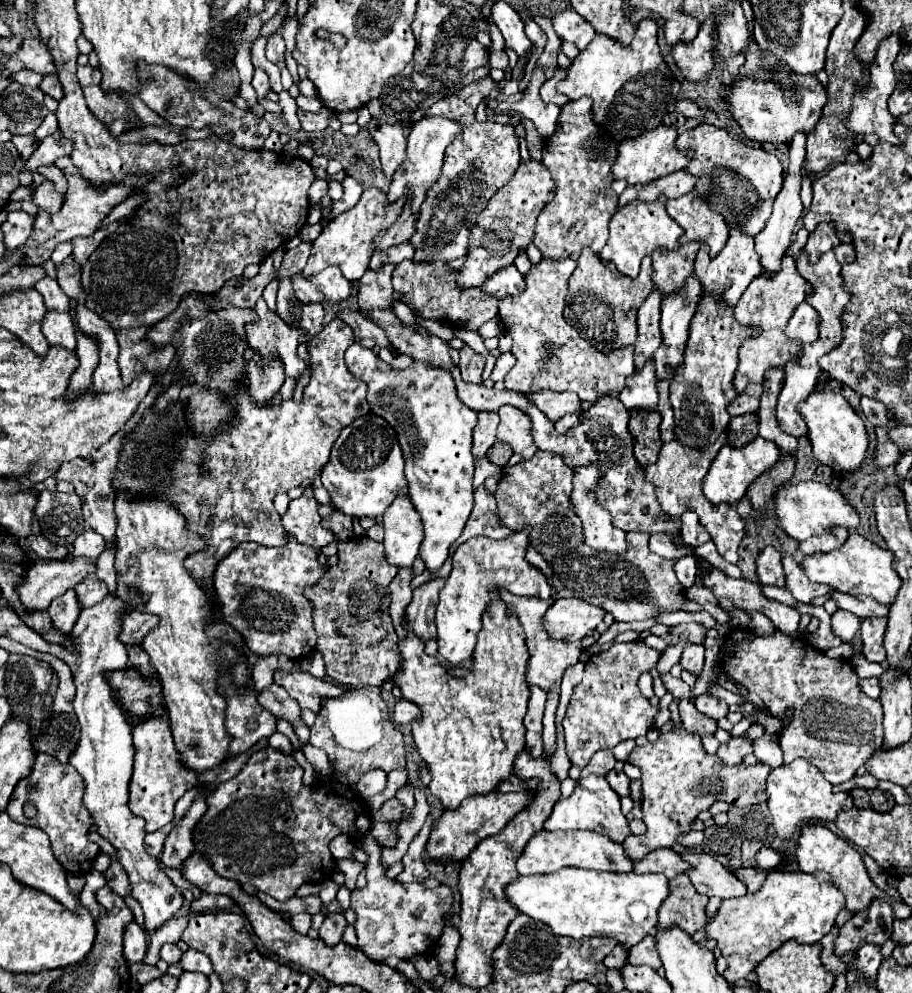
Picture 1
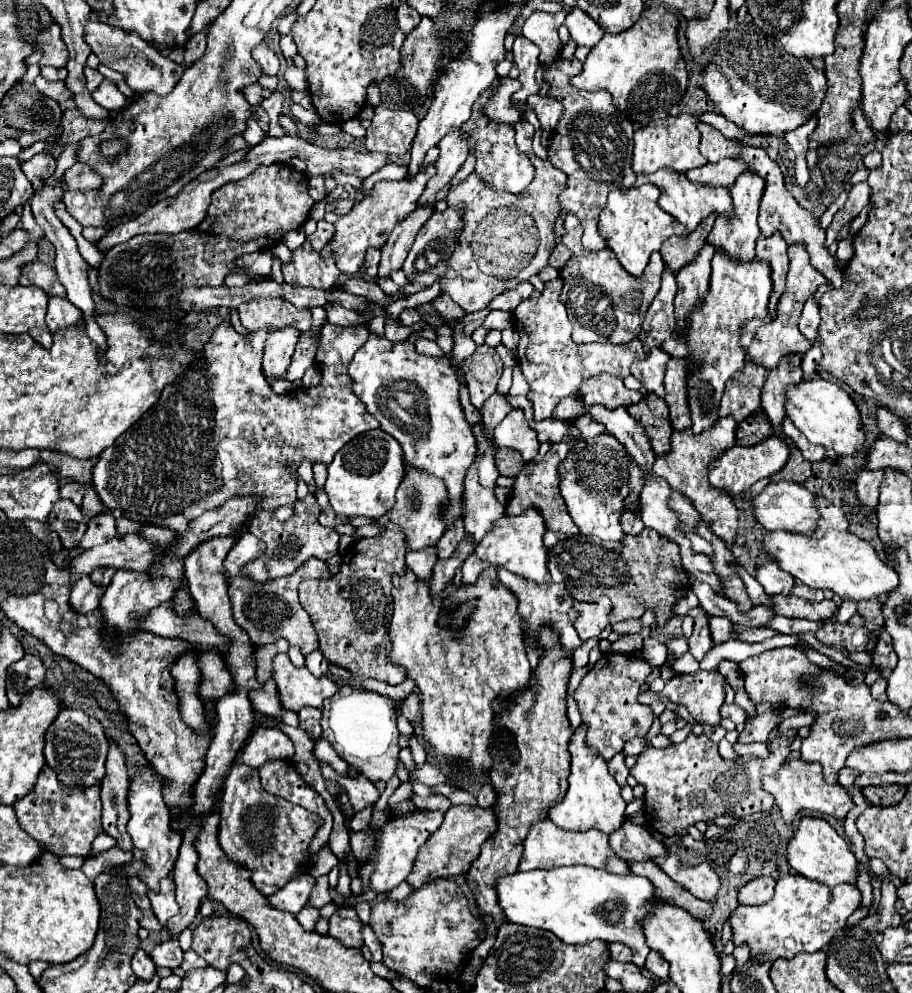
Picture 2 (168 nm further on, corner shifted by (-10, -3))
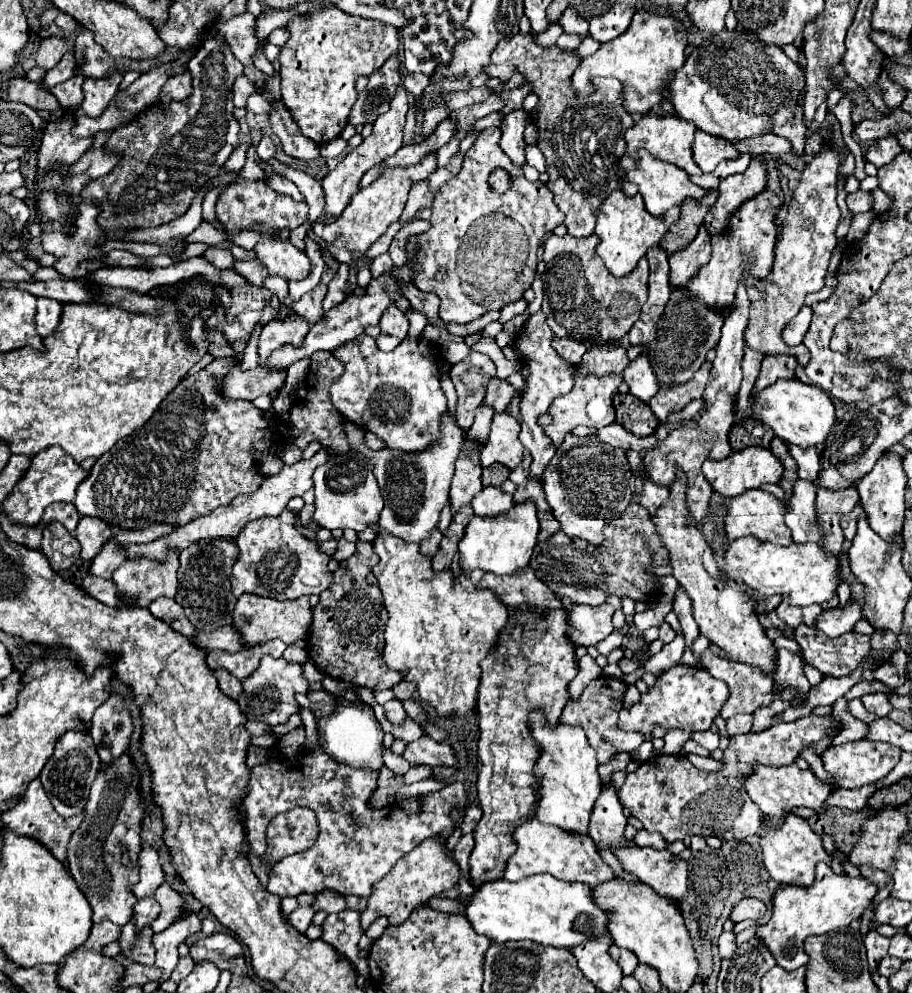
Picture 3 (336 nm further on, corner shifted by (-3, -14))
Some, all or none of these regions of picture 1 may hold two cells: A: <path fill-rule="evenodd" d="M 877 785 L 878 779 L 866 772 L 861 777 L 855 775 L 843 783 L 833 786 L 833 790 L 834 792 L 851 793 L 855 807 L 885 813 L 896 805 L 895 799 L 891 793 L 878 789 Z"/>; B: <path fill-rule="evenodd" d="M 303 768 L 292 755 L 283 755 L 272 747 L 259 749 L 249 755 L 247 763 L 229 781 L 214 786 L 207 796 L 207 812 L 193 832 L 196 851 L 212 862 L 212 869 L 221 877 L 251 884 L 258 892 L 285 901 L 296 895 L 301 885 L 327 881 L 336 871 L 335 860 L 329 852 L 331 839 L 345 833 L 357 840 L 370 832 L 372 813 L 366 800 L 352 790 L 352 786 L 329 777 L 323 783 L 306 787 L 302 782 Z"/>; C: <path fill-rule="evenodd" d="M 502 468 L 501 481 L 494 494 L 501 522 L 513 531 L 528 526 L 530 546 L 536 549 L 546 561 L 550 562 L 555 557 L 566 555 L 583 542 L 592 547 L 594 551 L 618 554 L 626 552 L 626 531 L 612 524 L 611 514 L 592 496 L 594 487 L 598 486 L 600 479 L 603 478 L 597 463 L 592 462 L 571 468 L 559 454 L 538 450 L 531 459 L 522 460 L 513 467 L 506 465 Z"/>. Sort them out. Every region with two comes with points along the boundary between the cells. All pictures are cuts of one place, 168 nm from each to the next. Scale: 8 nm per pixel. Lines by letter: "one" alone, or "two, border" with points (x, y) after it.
A: two, border (876, 788), (856, 787), (847, 791)
B: one
C: two, border (573, 468), (569, 500), (572, 509), (580, 521), (584, 541)

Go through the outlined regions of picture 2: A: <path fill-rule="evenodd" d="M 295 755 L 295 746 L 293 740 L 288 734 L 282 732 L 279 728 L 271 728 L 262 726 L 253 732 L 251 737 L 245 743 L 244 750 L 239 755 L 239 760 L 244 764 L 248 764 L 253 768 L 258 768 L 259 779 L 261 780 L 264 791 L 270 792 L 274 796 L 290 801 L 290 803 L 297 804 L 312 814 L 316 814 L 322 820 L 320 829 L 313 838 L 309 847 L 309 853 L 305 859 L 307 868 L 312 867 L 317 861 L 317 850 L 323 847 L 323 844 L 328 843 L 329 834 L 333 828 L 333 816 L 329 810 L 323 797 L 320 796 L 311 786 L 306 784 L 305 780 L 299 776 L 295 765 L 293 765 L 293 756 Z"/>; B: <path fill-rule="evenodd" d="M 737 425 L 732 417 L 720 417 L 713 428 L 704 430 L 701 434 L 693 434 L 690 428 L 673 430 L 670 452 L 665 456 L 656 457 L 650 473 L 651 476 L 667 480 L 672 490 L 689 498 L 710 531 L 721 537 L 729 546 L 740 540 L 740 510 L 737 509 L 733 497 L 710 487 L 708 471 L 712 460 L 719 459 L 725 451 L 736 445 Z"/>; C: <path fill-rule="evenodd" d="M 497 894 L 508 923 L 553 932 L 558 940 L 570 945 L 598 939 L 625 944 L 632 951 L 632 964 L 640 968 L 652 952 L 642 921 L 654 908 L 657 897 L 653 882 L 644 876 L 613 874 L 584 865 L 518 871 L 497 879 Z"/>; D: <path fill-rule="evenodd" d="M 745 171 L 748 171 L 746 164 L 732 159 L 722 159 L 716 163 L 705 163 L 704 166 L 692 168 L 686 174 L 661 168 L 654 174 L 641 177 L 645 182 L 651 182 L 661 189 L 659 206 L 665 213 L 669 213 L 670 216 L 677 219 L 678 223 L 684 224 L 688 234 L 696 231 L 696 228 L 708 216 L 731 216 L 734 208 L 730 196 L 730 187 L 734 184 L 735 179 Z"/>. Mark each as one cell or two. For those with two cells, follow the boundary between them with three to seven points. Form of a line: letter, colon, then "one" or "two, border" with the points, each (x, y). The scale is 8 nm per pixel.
A: two, border (291, 761), (282, 759), (265, 761), (258, 769)
B: one
C: one
D: two, border (686, 174), (691, 181), (706, 184), (709, 187), (723, 186), (729, 189)

